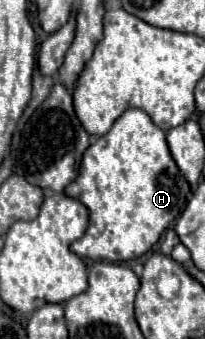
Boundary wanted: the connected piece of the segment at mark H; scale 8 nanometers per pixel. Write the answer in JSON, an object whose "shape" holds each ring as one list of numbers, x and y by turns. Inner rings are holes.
{"shape":[[127,108,113,124,113,128,105,134,105,136,99,136,85,152,83,152,83,158,81,158,81,164,79,164,79,176,63,190,67,196,79,200,81,204,87,206,89,210,89,228,85,230,85,234,75,240,71,244,71,250,77,254,77,256,83,256,83,258,93,258,93,260,109,260,109,262,125,262,125,260,133,260,133,258,139,258,143,256,147,250,153,248,153,244,159,240,159,236,167,230,167,226,179,218,181,210,185,208,187,204,187,194,189,194,189,184,185,180,185,176,177,170,177,164,173,162,171,154,169,154,169,148,167,148,167,142,165,142,165,132,153,124,153,120,141,110,141,108]]}

